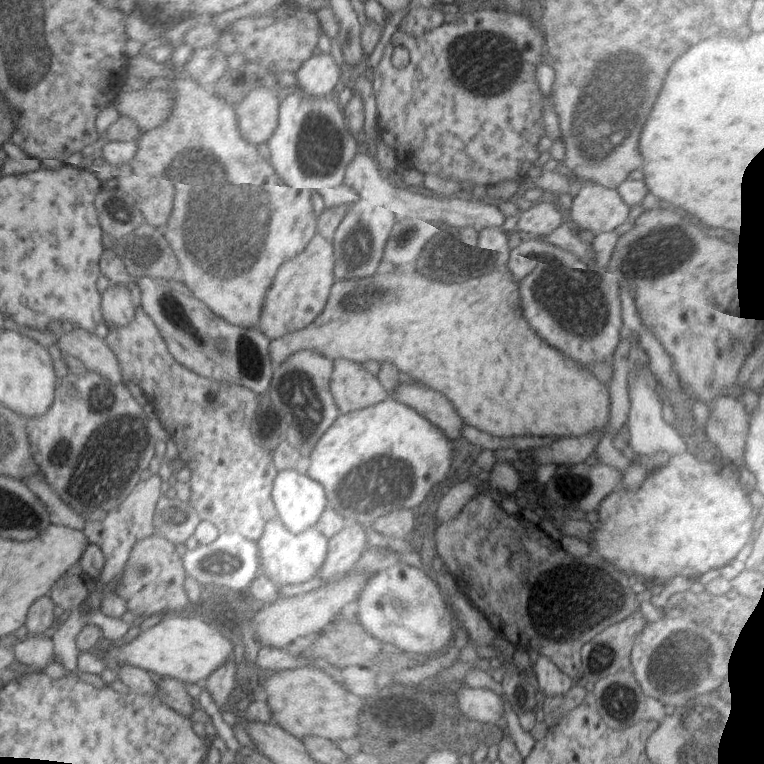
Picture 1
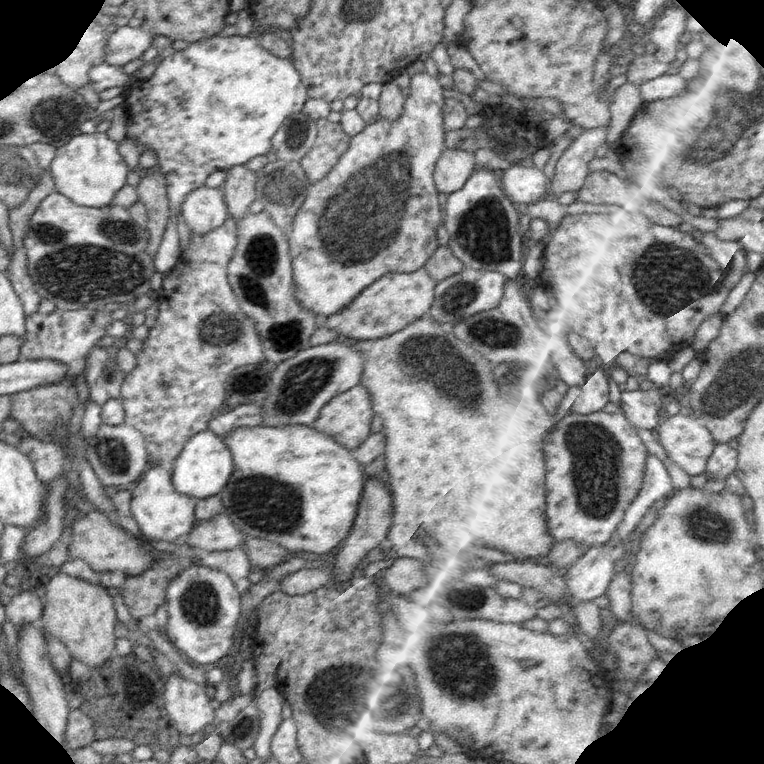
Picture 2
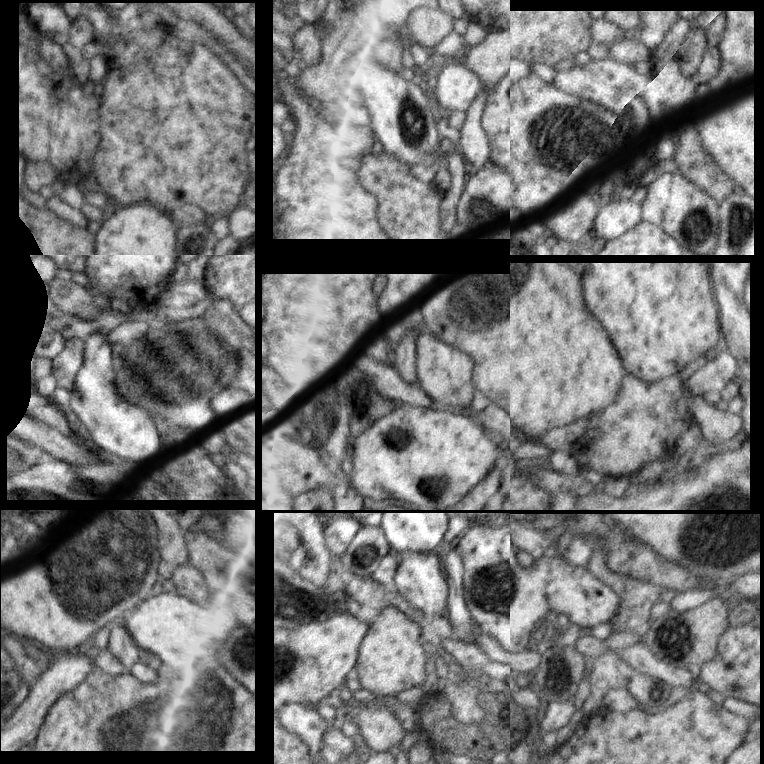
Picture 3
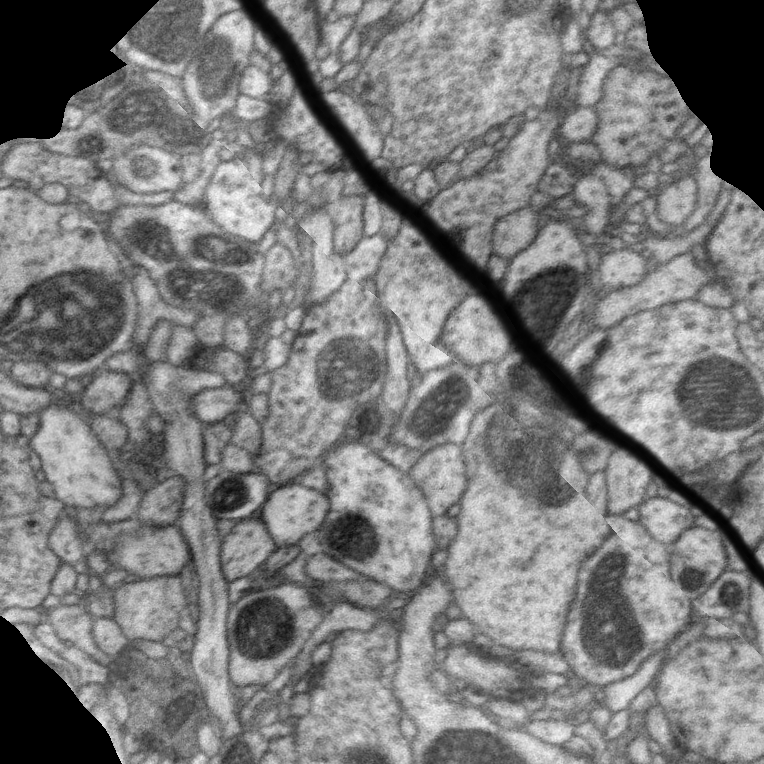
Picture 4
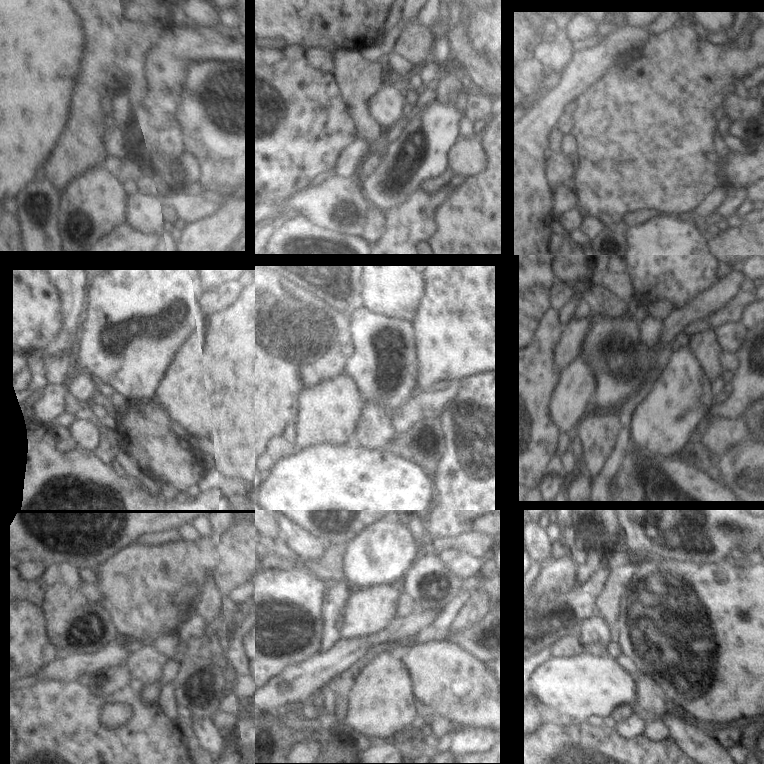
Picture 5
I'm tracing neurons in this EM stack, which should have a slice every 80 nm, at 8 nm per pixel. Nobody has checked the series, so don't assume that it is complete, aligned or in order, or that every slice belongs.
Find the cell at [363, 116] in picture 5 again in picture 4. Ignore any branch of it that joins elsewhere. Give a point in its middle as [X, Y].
[681, 278]

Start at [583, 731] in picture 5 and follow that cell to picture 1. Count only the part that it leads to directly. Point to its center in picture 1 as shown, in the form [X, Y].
[48, 736]

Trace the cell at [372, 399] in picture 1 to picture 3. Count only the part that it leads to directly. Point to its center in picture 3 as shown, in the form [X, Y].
[445, 373]

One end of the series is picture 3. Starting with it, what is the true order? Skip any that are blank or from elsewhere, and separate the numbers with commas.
3, 5, 4, 2, 1

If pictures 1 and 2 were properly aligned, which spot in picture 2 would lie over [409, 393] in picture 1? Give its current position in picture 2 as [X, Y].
[371, 465]

